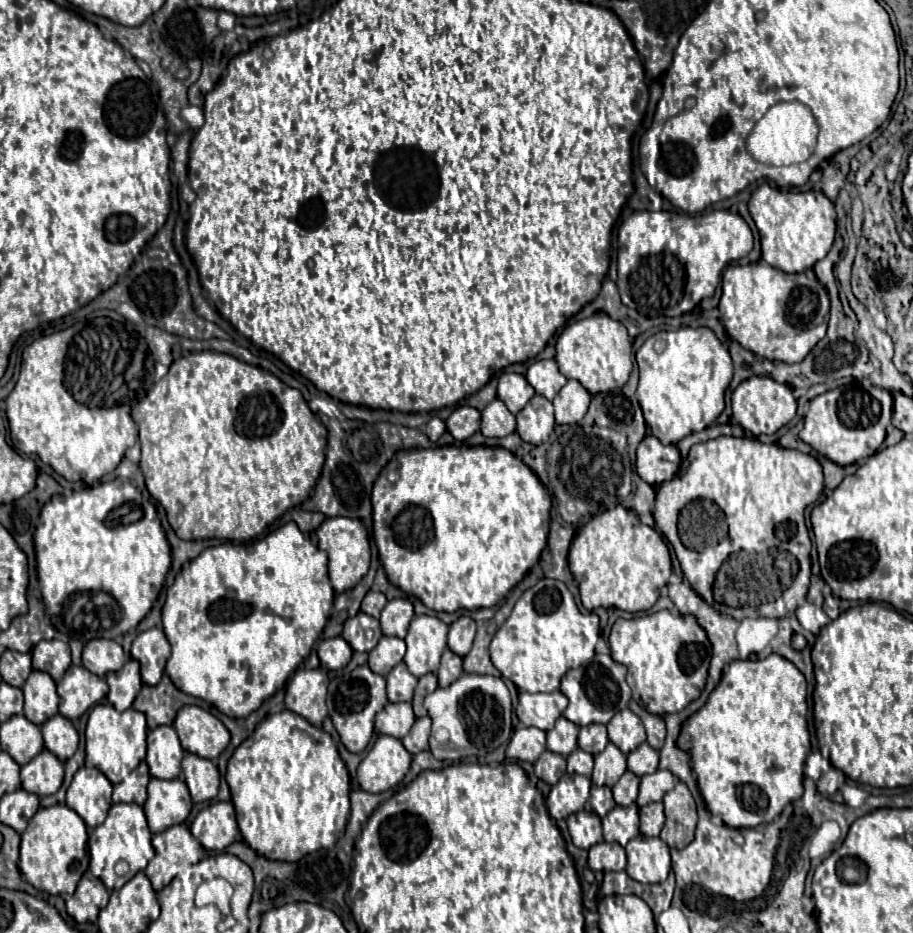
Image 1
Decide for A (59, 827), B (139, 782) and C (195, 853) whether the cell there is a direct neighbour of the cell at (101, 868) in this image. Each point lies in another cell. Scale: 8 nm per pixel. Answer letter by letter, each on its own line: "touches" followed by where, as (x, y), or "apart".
A: touches (88, 851)
B: touches (128, 802)
C: touches (153, 849)

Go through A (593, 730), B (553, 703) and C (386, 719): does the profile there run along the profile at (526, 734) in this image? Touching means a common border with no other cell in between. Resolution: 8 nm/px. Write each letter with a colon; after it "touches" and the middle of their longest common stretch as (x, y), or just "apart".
A: apart
B: touches (534, 726)
C: apart

